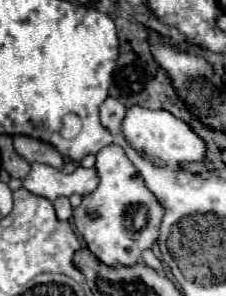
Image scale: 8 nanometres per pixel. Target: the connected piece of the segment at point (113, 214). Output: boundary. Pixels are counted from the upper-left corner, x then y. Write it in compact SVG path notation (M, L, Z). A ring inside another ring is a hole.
M104 146L104 150L96 154L96 170L100 176L98 188L92 194L86 194L82 204L72 212L76 232L106 266L134 266L142 262L142 252L158 242L164 208L148 190L138 170L132 166L120 146ZM90 208L96 208L100 218L88 220Z

